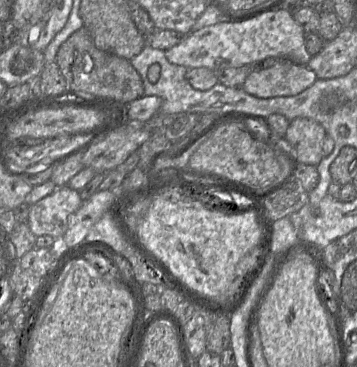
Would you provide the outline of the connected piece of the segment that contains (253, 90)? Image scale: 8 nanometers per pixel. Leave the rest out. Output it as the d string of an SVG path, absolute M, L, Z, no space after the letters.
M277 59L266 69L252 69L242 89L258 98L294 96L317 80L313 70L286 59Z

